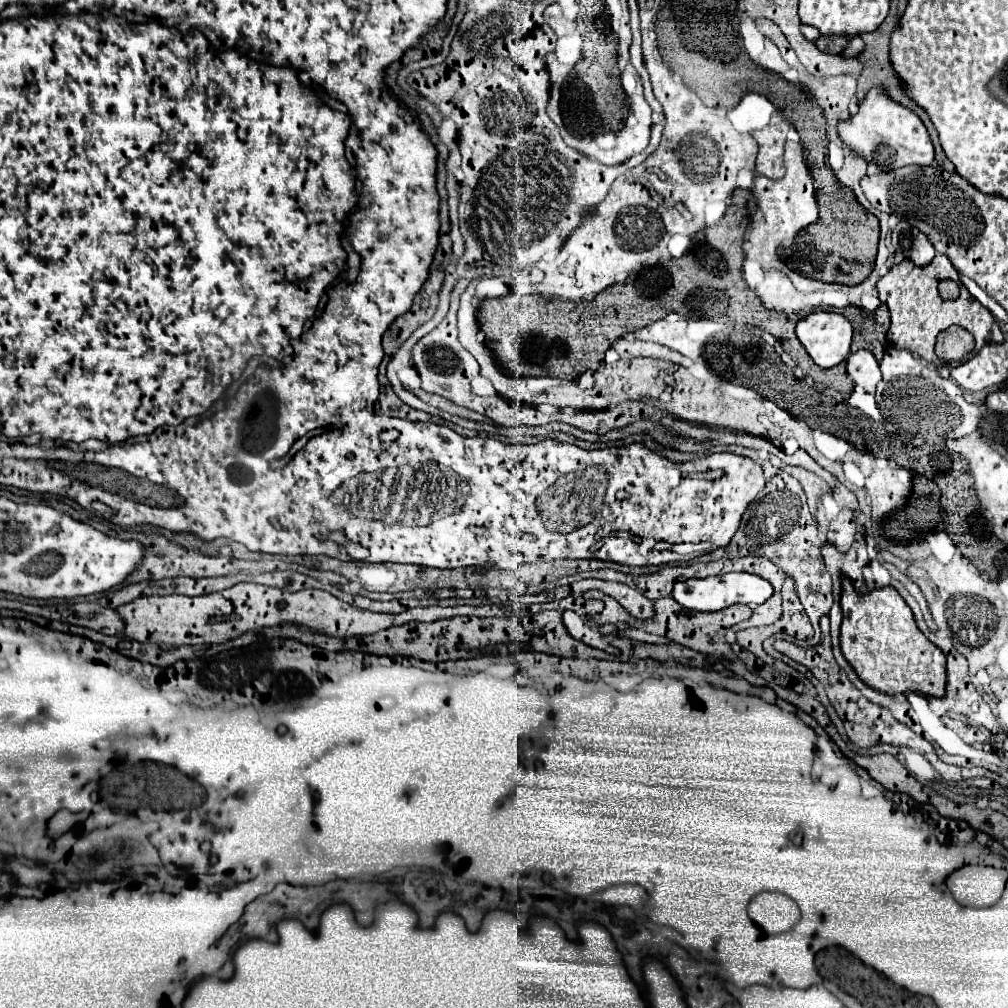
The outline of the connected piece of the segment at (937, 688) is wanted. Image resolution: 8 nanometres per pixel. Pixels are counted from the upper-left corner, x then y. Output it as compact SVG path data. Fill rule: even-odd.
M842 579L842 633L840 649L856 675L872 689L898 695L922 693L924 697L944 697L946 693L946 657L916 627L914 615L896 589L884 587L870 593L856 593L850 579Z

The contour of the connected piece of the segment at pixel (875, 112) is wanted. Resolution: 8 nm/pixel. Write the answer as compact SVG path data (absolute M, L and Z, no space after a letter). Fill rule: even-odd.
M878 87L870 89L866 99L860 101L856 115L838 123L838 135L842 143L860 153L868 163L884 167L886 171L906 165L930 165L934 159L934 147L924 123L910 109L886 97Z

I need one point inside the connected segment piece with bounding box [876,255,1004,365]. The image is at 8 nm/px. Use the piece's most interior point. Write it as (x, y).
(918, 313)

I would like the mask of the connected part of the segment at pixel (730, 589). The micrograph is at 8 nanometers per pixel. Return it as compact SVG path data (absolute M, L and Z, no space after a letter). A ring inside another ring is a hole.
M726 573L726 575L716 575L716 577L704 577L704 579L686 579L674 585L672 597L686 609L694 611L720 611L736 603L746 603L746 605L762 605L768 601L774 593L774 587L752 573Z

